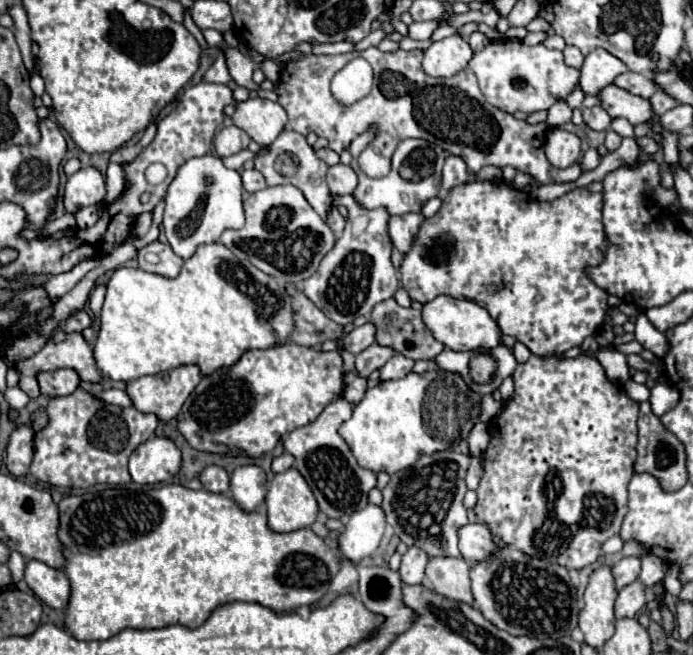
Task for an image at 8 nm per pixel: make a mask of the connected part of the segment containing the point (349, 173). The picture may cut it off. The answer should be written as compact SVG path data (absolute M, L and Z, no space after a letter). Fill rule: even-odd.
M337 163L331 165L327 171L327 183L333 195L347 195L353 193L357 187L357 175L349 165Z

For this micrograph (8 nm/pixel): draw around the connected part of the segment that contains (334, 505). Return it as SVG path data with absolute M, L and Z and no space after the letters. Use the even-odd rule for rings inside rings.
M343 397L335 399L333 403L329 403L325 407L325 411L317 417L317 421L291 431L283 439L285 451L289 451L295 457L295 469L309 483L309 487L319 503L319 509L327 517L341 519L341 521L347 521L351 513L355 513L367 505L367 493L377 483L375 473L359 467L359 463L355 461L345 439L337 433L339 425L349 417L349 413L351 413L349 403Z

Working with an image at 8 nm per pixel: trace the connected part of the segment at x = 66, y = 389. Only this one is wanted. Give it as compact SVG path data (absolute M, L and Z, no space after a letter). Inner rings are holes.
M71 369L45 371L45 373L39 373L37 379L41 385L41 393L49 395L49 397L71 395L79 387L79 375Z

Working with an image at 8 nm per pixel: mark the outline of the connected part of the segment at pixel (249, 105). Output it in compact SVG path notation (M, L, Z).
M261 97L239 101L231 119L261 147L273 143L287 125L287 113L283 107Z

